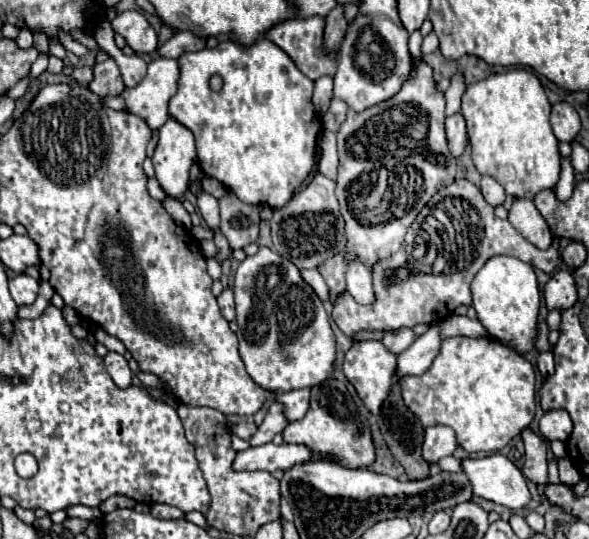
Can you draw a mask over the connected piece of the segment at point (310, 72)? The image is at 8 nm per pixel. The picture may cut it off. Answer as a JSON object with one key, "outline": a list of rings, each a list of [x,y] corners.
{"outline":[[[313,16],[311,20],[293,18],[273,26],[267,32],[267,38],[275,42],[279,48],[283,48],[305,76],[309,76],[311,80],[317,80],[321,76],[333,76],[337,72],[337,50],[323,52],[323,30],[325,30],[325,18],[321,16]]]}

